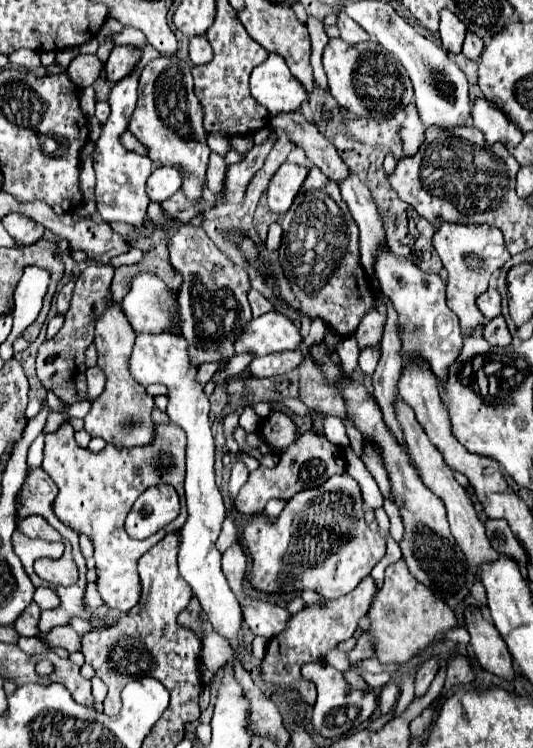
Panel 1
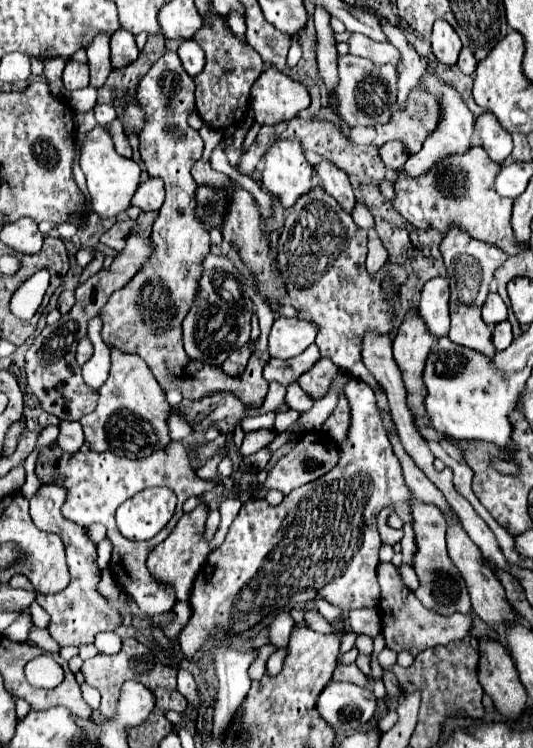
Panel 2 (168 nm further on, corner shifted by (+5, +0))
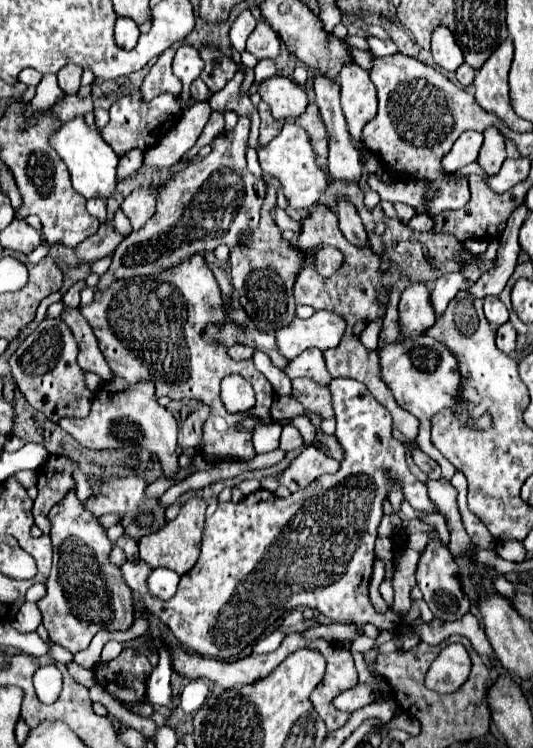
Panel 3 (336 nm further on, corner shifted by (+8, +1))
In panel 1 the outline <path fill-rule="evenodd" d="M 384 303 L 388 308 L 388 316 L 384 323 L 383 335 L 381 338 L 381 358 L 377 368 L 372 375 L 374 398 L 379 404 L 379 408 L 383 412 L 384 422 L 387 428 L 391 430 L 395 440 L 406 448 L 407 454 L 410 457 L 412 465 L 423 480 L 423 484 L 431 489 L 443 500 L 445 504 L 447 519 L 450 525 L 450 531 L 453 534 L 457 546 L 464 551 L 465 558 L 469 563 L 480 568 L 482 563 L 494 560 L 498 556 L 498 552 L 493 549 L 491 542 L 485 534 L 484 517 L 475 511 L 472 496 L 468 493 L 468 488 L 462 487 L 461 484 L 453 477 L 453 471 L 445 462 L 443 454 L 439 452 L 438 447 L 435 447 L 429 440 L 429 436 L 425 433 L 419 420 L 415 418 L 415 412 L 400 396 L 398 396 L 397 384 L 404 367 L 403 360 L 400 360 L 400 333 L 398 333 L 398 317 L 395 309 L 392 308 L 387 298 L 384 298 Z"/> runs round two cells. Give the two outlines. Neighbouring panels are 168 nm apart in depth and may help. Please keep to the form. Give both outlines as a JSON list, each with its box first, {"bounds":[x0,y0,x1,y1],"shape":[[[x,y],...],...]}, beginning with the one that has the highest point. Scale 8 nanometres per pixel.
[{"bounds":[372,298,406,448],"shape":[[[387,298],[384,303],[388,308],[388,316],[384,323],[383,335],[381,338],[381,358],[377,368],[372,375],[374,398],[383,412],[384,422],[391,430],[395,440],[406,448],[403,432],[399,422],[396,421],[393,404],[398,397],[397,384],[404,367],[403,360],[400,360],[400,333],[398,333],[398,317],[395,309],[392,308]]]},{"bounds":[393,396,498,568],"shape":[[[400,396],[395,399],[393,404],[396,421],[399,422],[400,429],[403,432],[404,444],[406,445],[407,454],[410,457],[412,465],[423,480],[423,484],[431,489],[443,500],[445,504],[447,519],[450,525],[450,531],[453,534],[457,546],[464,551],[465,558],[469,563],[480,568],[482,563],[494,560],[498,556],[498,552],[493,549],[491,542],[485,534],[484,517],[475,511],[472,496],[468,493],[468,488],[462,487],[461,484],[453,477],[453,471],[445,462],[443,454],[439,452],[429,440],[429,436],[425,433],[419,420],[415,418],[415,412]]]}]

